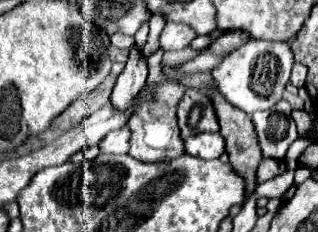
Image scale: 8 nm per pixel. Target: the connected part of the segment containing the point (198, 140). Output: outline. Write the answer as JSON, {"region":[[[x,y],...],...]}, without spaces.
{"region":[[[198,133],[184,139],[186,153],[200,159],[216,159],[224,153],[224,137],[220,133]]]}

